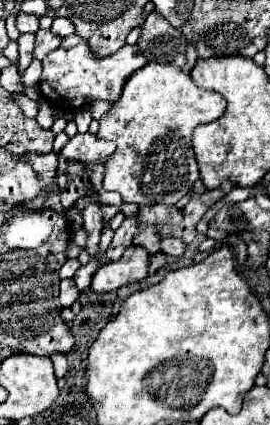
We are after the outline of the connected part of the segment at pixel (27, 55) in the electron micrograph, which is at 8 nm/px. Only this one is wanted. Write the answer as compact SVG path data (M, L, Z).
M21 34L17 40L17 43L19 47L19 58L17 62L17 67L20 76L22 76L25 69L34 59L33 49L35 45L35 34Z

